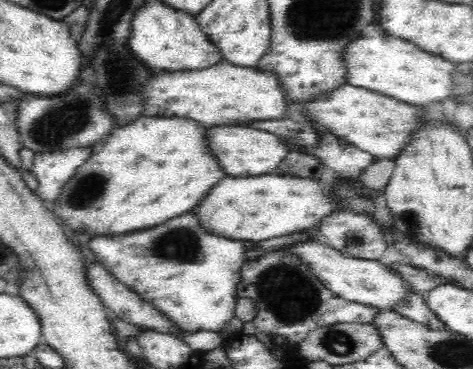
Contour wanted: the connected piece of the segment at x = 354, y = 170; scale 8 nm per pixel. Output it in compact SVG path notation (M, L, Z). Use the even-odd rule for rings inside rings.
M317 129L317 132L321 135L324 146L314 150L318 151L316 155L324 161L328 169L332 169L342 178L342 181L359 181L364 171L376 160L369 153L359 151L333 135L324 133L324 130Z

